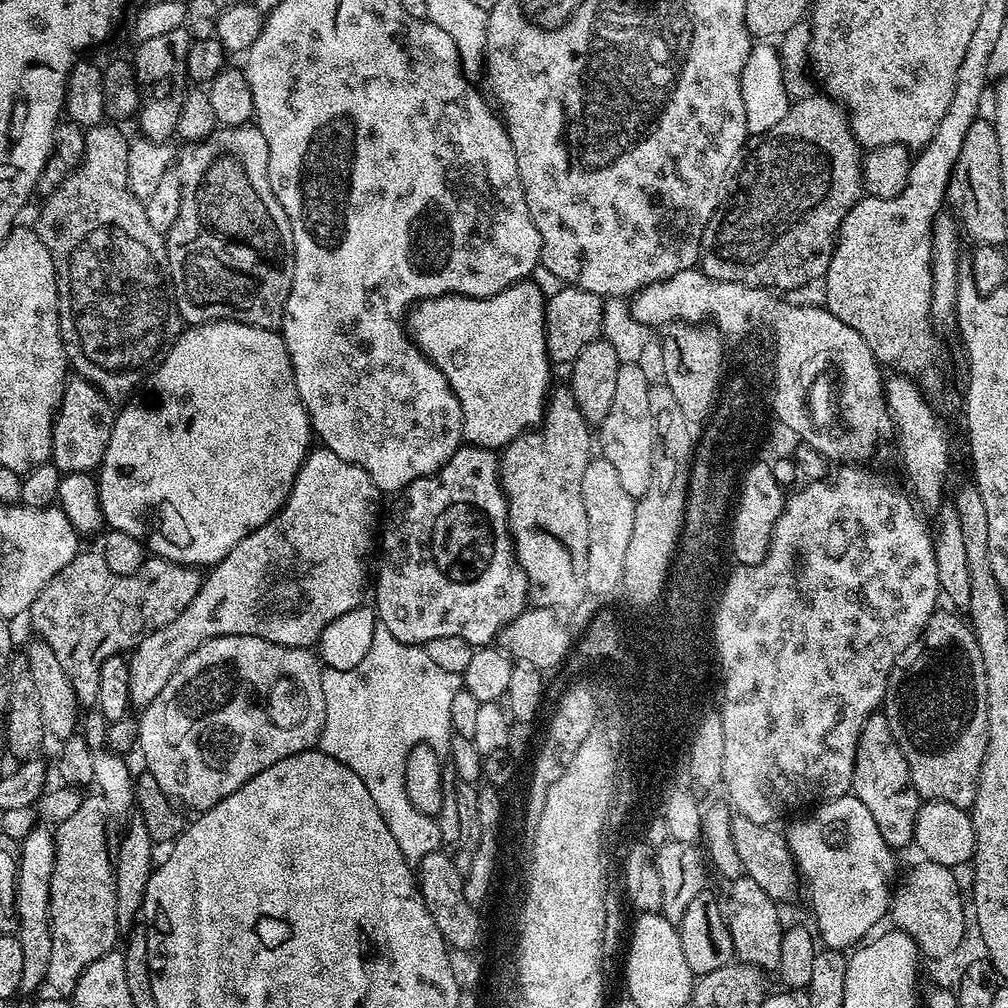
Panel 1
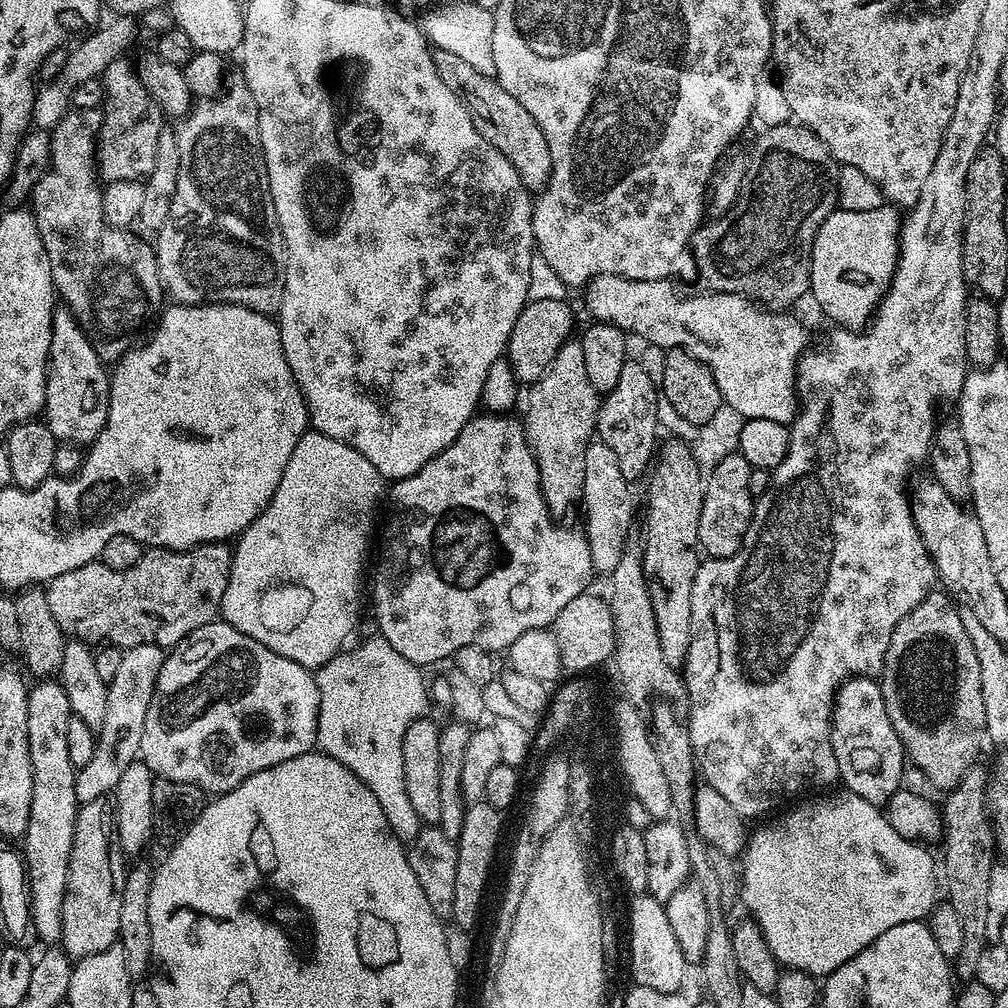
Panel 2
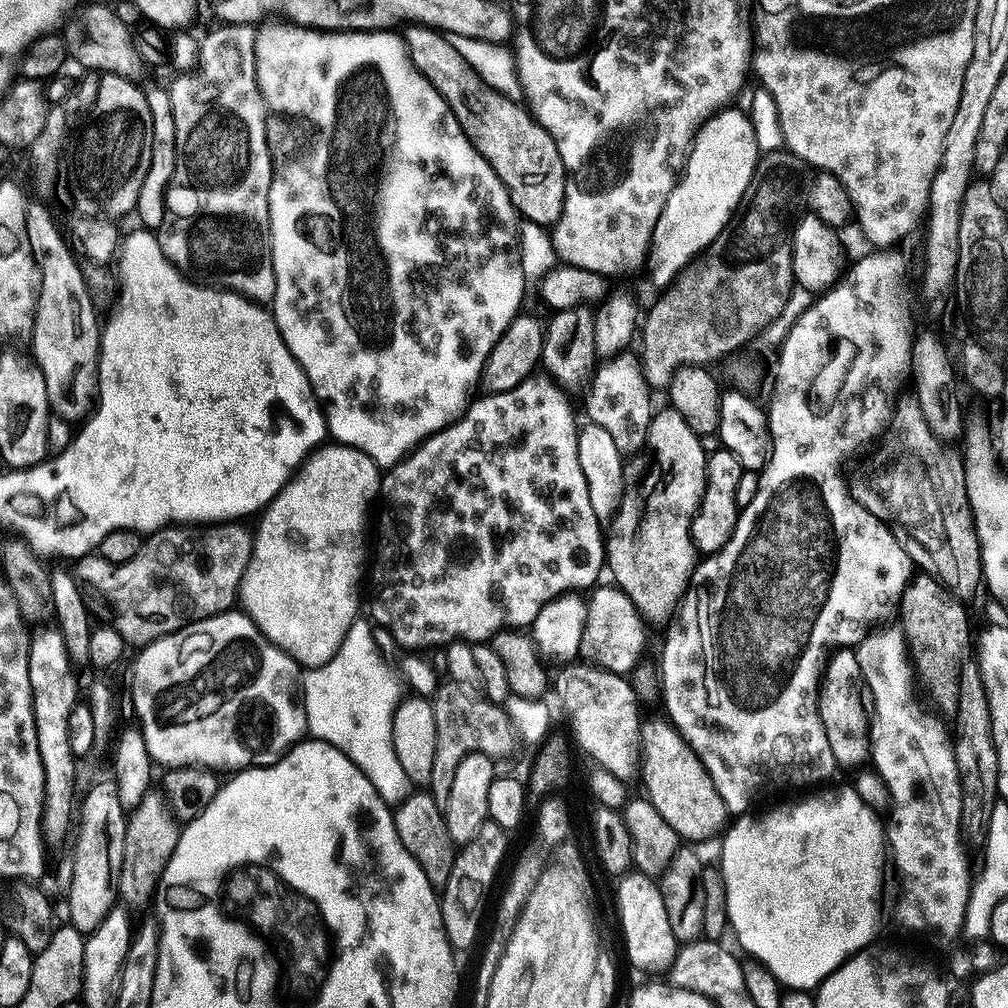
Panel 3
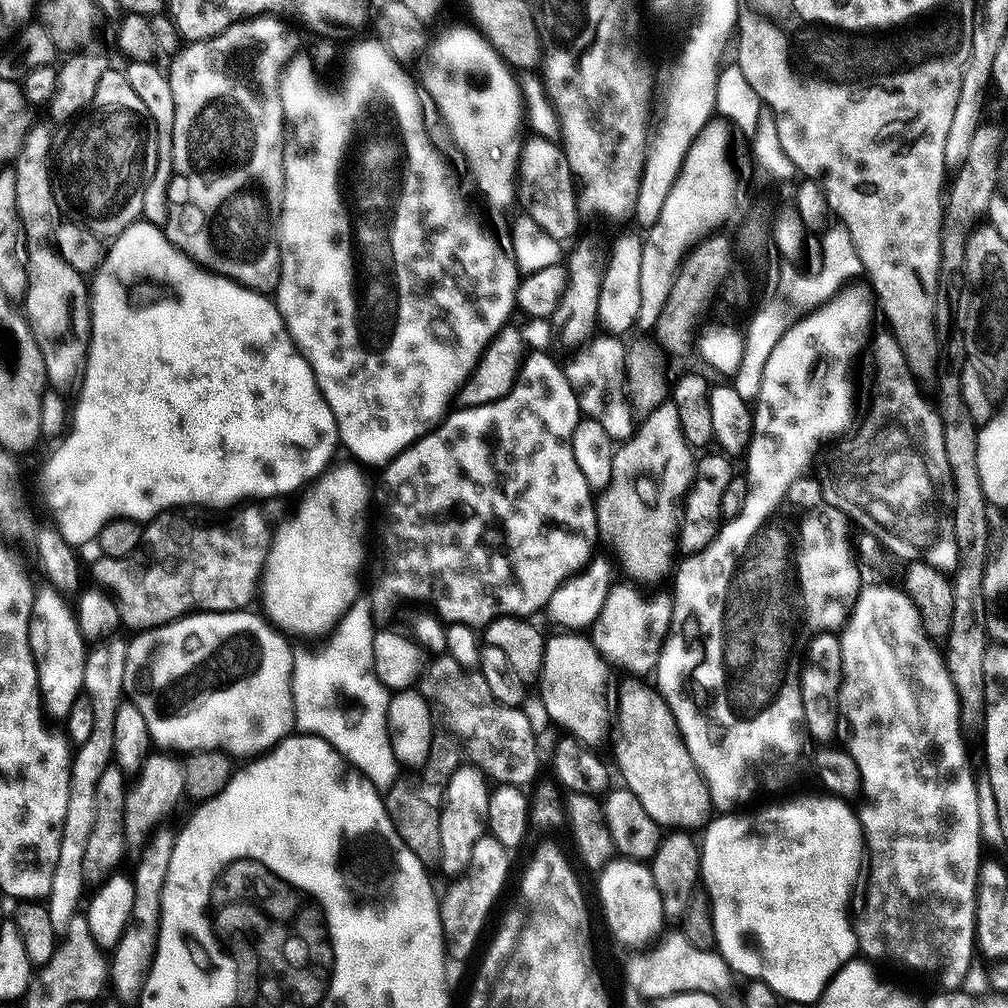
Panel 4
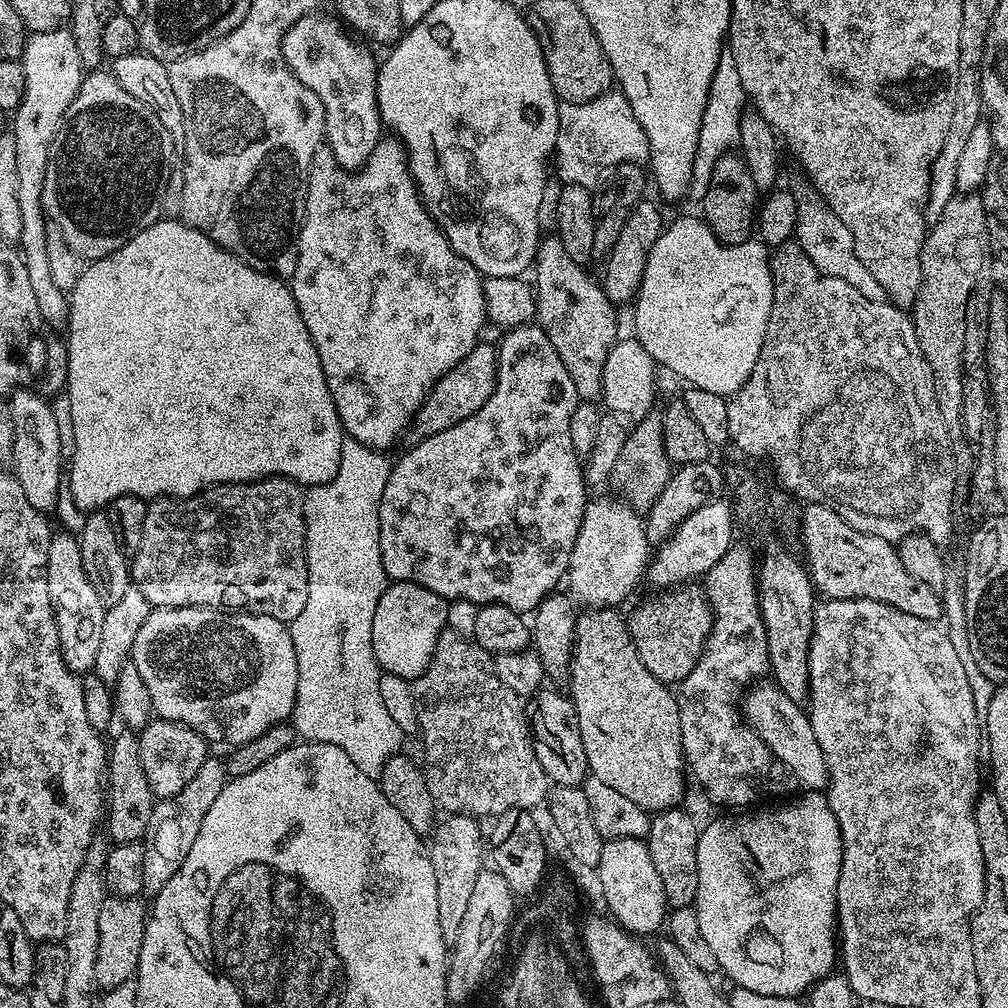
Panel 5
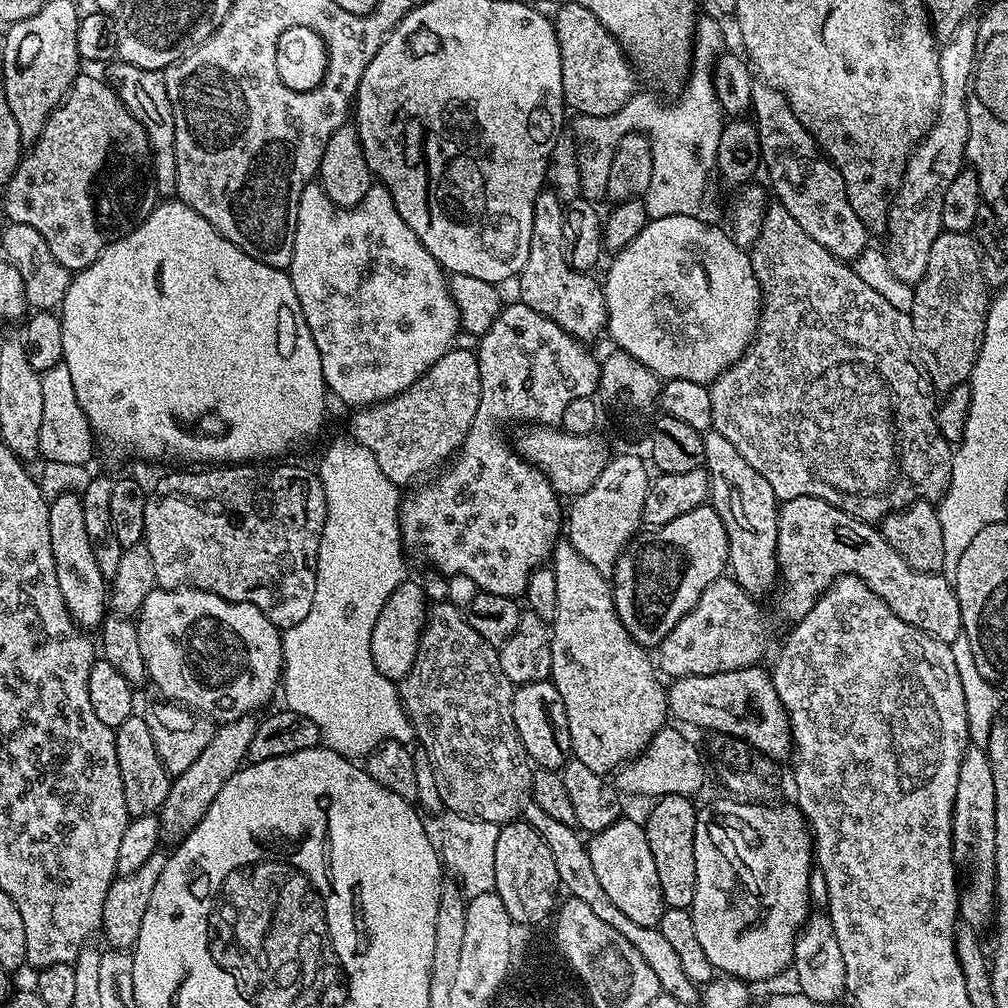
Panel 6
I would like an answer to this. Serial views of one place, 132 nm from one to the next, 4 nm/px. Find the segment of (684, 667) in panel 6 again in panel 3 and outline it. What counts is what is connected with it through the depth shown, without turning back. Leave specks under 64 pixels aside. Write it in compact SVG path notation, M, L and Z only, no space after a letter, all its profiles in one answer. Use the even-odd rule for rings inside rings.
M593 587L590 592L592 597L589 595L586 600L588 613L582 630L580 656L589 665L607 668L610 672L631 673L642 658L640 654L644 650L646 625L640 619L634 602L630 602L630 598L621 588L600 587Z

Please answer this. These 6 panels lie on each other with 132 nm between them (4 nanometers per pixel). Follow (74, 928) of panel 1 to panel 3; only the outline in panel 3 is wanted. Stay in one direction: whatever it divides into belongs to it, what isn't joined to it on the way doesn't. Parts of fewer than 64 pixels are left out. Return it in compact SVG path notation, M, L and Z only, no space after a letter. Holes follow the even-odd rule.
M115 779L100 780L85 796L83 793L78 804L78 827L74 832L76 849L72 852L72 877L68 880L67 920L71 927L80 932L93 932L109 910L117 907L118 870L122 866L122 846L126 842L127 825L126 810L118 802Z

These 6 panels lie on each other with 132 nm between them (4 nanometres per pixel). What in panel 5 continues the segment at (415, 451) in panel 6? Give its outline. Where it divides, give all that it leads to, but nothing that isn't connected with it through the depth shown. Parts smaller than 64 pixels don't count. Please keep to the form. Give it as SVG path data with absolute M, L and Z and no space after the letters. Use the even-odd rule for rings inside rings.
M481 342L474 346L474 350L470 350L470 354L466 354L466 358L462 358L462 362L458 362L458 366L451 368L432 388L432 393L416 412L414 429L416 428L417 437L433 436L442 430L450 430L454 426L458 426L458 422L462 422L473 416L478 410L482 410L482 406L486 406L486 402L496 389L497 359L497 345Z

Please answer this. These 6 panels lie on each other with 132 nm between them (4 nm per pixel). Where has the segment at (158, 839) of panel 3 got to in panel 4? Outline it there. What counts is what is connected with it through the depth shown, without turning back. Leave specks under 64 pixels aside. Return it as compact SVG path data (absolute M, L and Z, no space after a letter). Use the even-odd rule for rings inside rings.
M168 750L153 751L144 760L140 771L135 773L133 782L124 793L124 838L129 845L143 846L149 836L165 823L167 816L176 808L180 799L185 799L185 761Z

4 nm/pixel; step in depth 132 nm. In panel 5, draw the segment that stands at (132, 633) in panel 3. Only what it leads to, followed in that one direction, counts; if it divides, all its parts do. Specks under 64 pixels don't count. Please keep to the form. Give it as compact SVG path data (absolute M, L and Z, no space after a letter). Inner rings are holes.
M269 478L267 480L251 480L248 484L218 484L196 492L193 496L178 496L175 498L156 498L148 505L146 514L146 530L142 546L130 560L132 584L146 598L153 609L157 608L215 608L217 612L229 614L247 614L249 616L272 616L276 620L291 622L306 610L308 584L310 581L310 560L306 555L306 504L300 497L301 485L283 478Z

